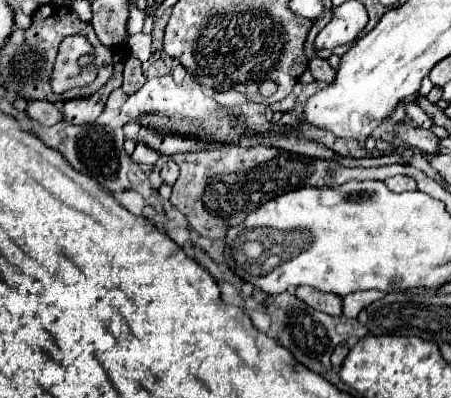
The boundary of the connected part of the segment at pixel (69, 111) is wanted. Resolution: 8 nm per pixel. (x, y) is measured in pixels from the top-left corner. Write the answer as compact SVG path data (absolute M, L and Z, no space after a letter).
M117 48L113 52L113 76L107 84L103 84L93 96L87 96L87 98L73 98L73 100L67 100L65 106L63 106L63 118L71 124L85 124L85 122L91 122L95 120L101 110L105 108L105 102L107 102L107 96L121 86L121 74L123 74L123 64L127 58L121 58L127 54L127 48Z

